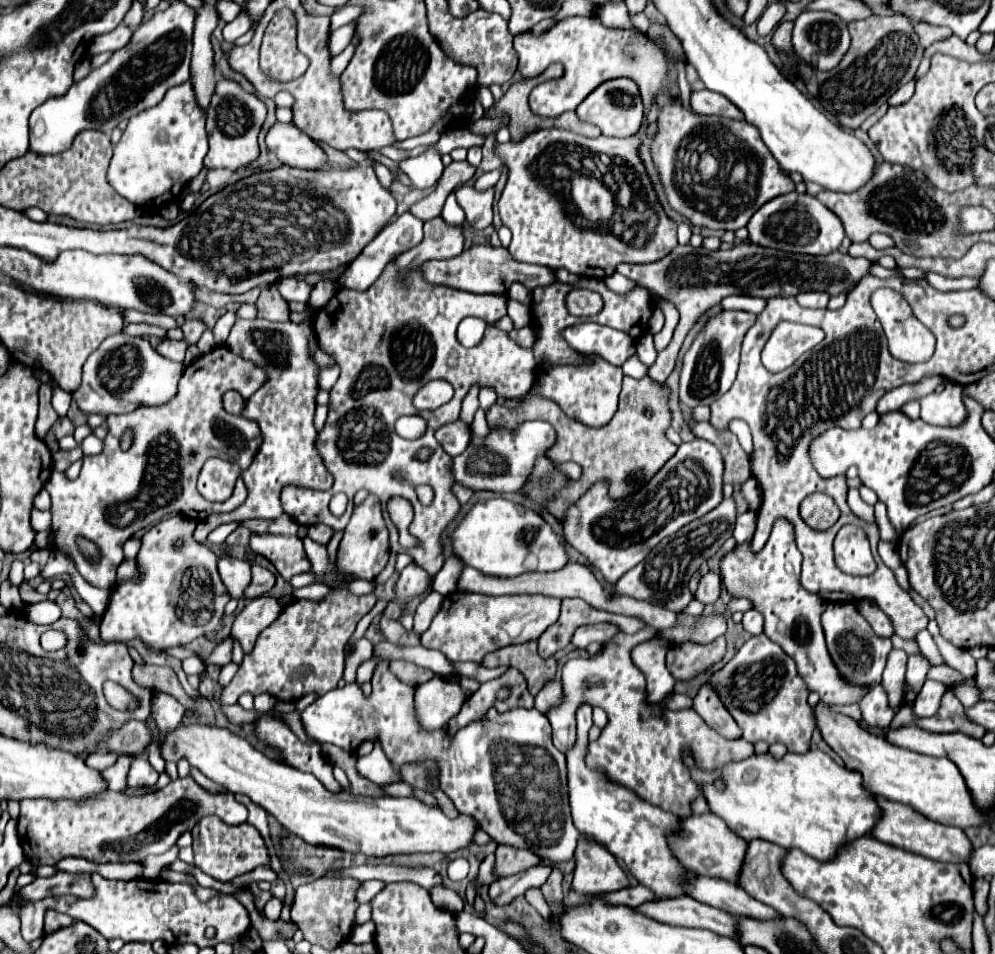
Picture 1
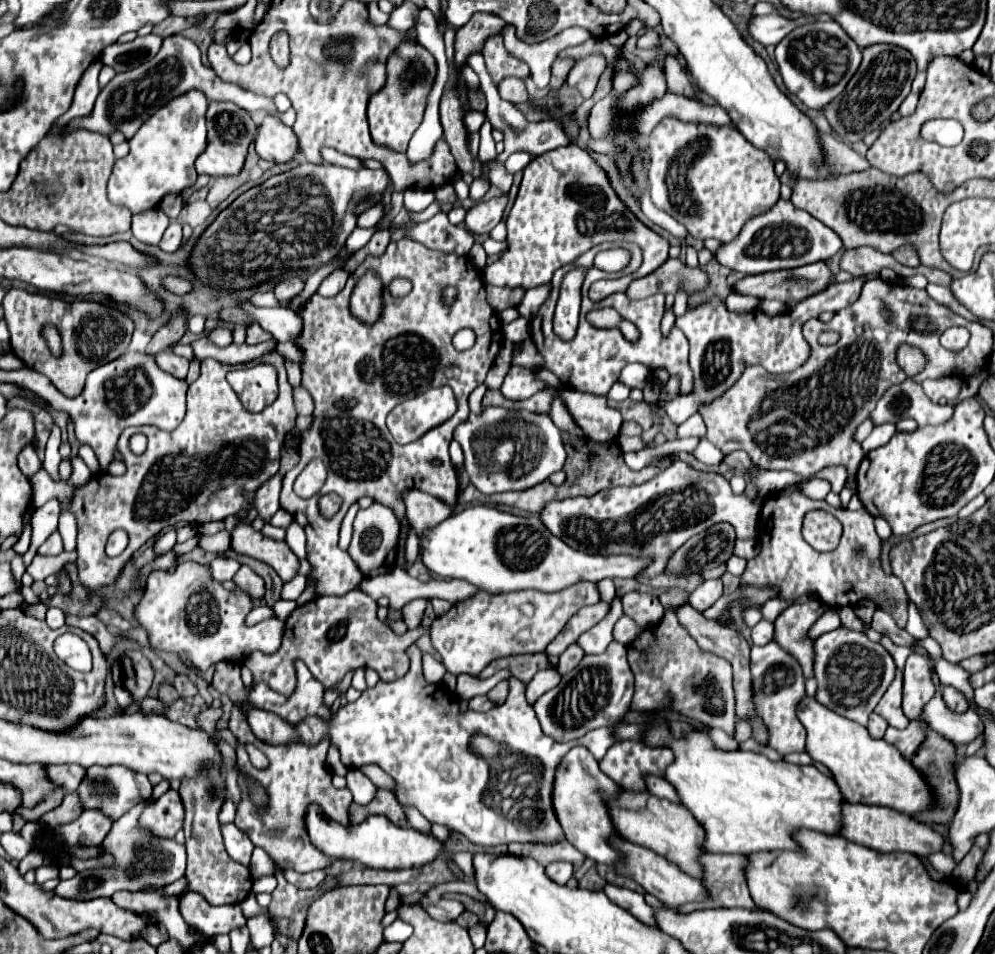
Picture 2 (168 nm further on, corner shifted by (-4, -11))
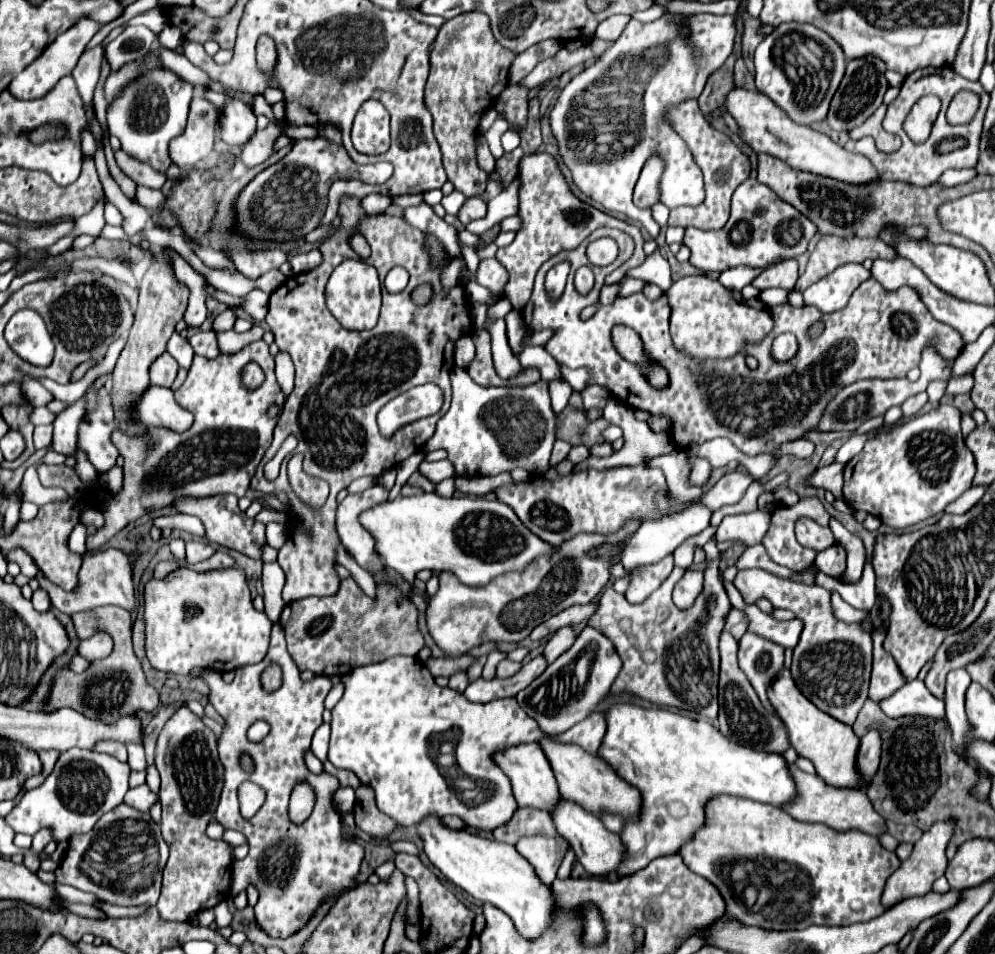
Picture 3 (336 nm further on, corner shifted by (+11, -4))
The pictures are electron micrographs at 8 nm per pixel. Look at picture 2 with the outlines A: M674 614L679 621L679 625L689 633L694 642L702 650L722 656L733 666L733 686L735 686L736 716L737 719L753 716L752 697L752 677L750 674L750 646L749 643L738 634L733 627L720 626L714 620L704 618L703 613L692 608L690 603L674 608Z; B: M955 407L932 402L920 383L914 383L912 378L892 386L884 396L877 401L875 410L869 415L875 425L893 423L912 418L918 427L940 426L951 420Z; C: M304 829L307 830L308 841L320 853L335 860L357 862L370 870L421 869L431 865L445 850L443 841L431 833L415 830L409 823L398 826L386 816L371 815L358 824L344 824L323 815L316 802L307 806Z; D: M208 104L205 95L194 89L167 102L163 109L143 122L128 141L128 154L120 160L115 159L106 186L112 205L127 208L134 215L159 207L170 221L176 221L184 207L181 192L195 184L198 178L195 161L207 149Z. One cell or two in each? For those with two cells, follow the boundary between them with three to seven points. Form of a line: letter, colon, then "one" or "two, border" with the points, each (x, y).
A: one
B: one
C: one
D: two, border (180, 195), (178, 193), (168, 193), (158, 203), (159, 206)

